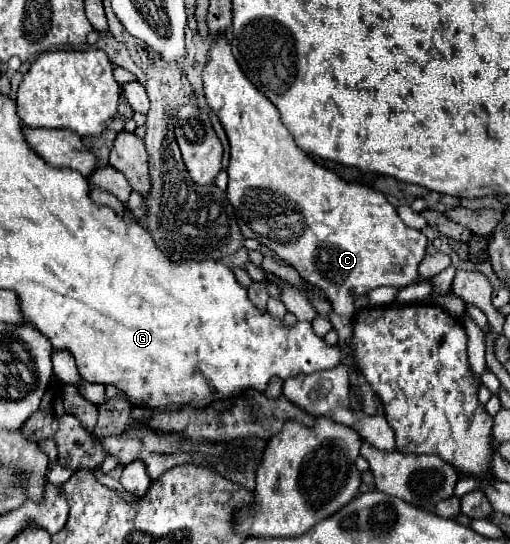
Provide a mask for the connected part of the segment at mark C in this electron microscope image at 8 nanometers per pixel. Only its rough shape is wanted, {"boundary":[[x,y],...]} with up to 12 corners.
{"boundary":[[227,41],[203,71],[247,239],[333,309],[417,279],[427,237],[297,149]]}

